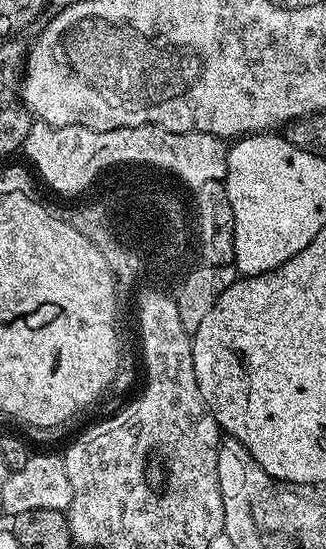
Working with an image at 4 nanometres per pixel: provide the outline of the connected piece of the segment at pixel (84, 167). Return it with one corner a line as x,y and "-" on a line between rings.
34,122
23,144
28,166
39,176
40,182
61,195
81,195
104,171
120,163
134,163
137,167
154,167
174,175
189,189
207,185
207,181
224,180
227,143
211,133
198,131
164,131
153,125
124,127
96,131
86,127
67,125
53,127
50,123

